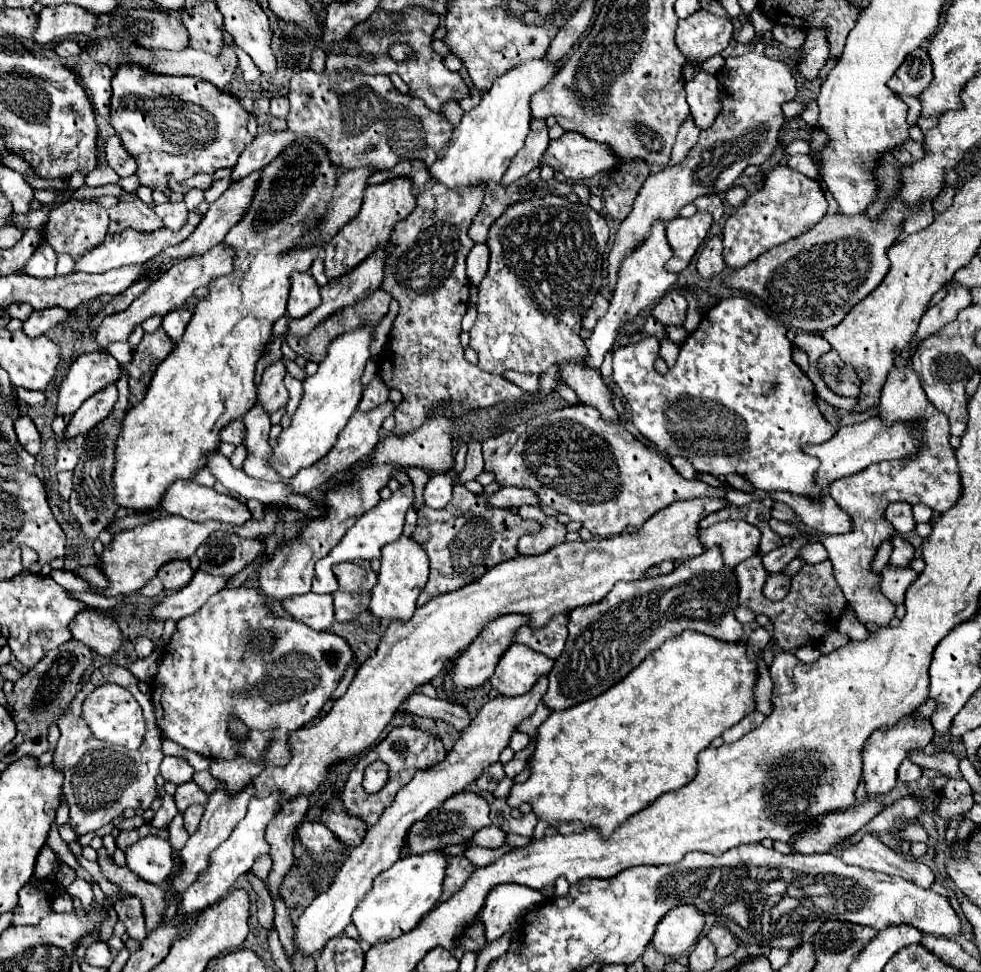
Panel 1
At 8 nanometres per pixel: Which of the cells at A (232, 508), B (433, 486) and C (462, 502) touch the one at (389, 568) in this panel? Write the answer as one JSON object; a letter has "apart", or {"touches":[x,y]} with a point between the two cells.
{"A":"apart","B":"apart","C":{"touches":[428,567]}}

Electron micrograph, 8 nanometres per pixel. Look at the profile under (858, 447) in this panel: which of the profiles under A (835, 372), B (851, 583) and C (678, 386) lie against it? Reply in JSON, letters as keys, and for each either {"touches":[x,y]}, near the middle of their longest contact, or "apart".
{"A":"apart","B":{"touches":[886,460]},"C":{"touches":[817,458]}}

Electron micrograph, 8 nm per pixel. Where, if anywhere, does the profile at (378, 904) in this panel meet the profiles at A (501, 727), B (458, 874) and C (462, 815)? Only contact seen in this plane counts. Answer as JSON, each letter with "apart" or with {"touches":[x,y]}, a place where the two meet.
{"A":{"touches":[371,887]},"B":{"touches":[443,879]},"C":{"touches":[424,852]}}

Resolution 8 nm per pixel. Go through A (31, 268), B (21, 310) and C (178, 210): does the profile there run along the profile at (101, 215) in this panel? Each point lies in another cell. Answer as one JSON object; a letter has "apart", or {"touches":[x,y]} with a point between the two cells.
{"A":{"touches":[48,242]},"B":"apart","C":"apart"}

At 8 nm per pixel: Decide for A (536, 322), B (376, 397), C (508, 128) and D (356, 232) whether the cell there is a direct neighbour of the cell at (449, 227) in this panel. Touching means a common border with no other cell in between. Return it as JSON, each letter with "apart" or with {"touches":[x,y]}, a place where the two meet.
{"A":{"touches":[489,372]},"B":{"touches":[383,381]},"C":{"touches":[461,187]},"D":{"touches":[406,216]}}

